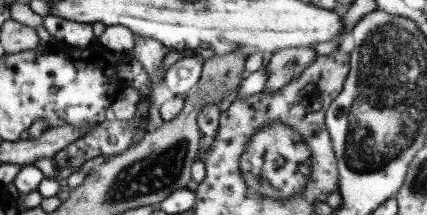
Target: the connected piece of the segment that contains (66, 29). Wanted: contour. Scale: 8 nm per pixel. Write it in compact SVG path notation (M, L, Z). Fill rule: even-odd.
M48 16L43 18L42 25L53 39L63 46L84 48L89 43L96 42L92 34L92 24L89 23Z

